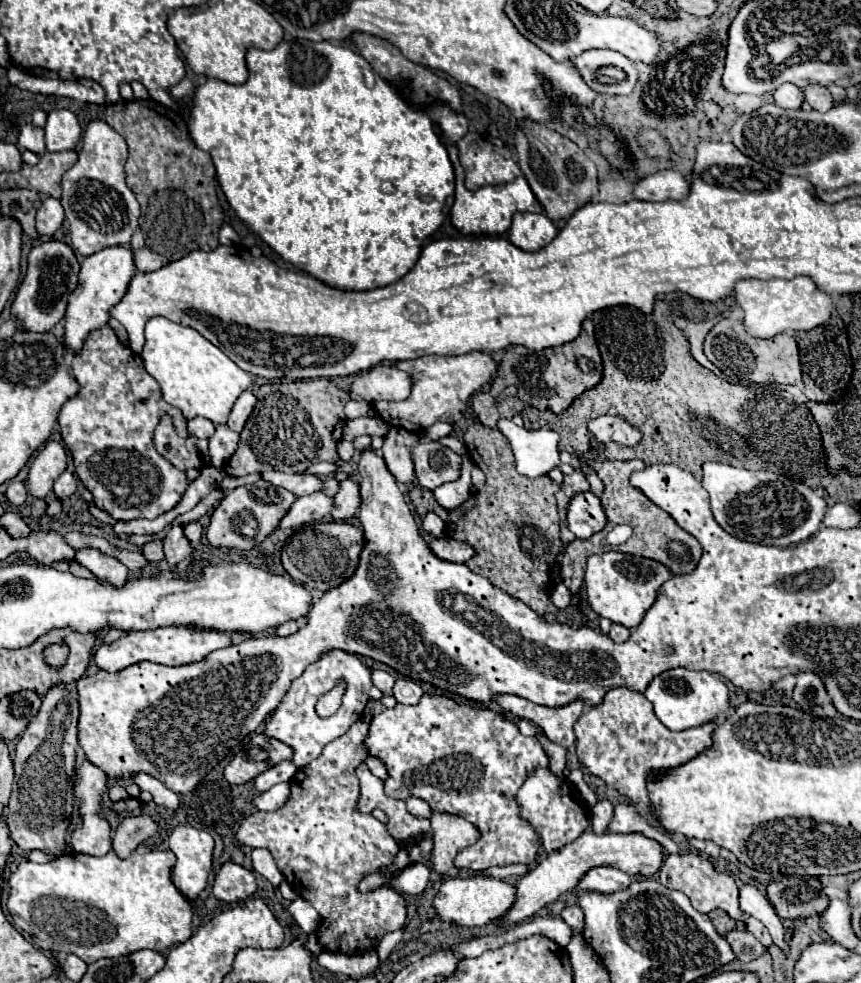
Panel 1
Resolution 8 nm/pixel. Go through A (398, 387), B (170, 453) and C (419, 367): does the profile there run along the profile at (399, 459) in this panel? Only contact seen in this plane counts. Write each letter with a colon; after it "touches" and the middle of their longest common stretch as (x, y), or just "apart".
A: apart
B: apart
C: touches (406, 429)

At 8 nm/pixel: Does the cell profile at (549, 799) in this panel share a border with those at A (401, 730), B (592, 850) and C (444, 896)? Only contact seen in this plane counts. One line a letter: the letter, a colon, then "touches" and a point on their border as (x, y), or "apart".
A: touches (518, 806)
B: touches (565, 844)
C: apart

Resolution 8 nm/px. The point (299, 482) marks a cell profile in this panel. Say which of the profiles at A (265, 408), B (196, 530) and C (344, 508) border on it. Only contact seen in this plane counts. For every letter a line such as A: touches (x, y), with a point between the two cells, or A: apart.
A: touches (280, 471)
B: apart
C: apart

